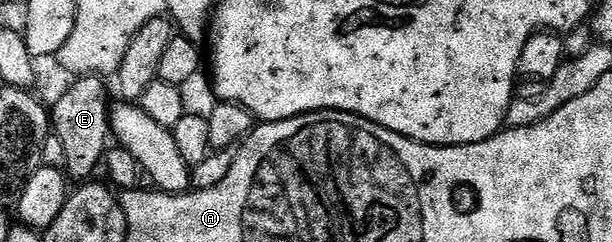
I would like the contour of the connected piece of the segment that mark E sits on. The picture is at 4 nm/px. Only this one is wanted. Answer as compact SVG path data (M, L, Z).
M81 75L61 93L61 98L51 105L51 132L59 135L63 143L67 167L64 172L74 182L85 183L96 169L102 168L105 154L111 145L109 115L111 100L106 78L101 75Z

